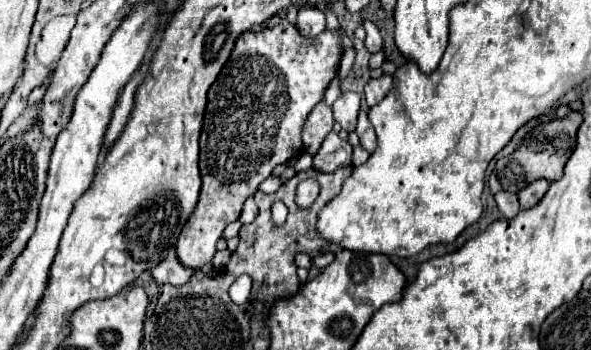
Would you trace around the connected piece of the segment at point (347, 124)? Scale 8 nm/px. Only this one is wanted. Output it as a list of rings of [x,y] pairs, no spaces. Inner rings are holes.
[[[341,93],[341,97],[333,103],[335,121],[337,121],[345,131],[349,131],[349,133],[357,127],[359,103],[361,103],[361,97],[359,97],[357,93]]]

